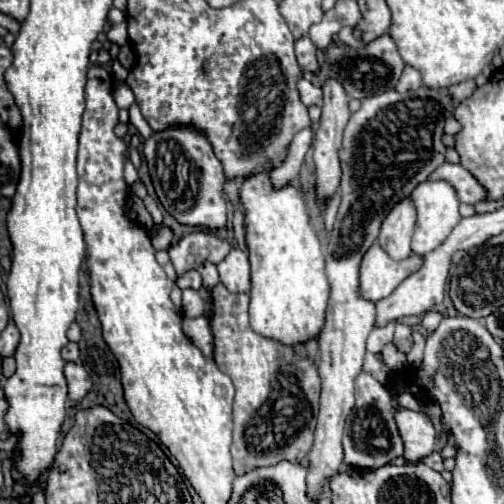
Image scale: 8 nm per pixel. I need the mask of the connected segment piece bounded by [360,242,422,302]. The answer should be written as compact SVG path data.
M376 242L368 248L360 262L360 296L370 302L378 302L422 264L420 256L410 256L402 262L394 262Z

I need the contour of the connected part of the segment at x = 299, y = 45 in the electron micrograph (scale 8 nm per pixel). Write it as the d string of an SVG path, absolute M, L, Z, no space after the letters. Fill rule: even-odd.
M308 36L296 40L296 60L302 66L302 72L316 72L318 70L318 56L316 56L316 46Z

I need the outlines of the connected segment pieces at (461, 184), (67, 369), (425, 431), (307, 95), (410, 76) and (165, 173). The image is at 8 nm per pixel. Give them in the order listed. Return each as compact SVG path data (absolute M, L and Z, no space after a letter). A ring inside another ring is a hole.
M444 162L430 174L428 180L450 182L452 188L456 190L456 194L458 194L458 200L466 202L466 204L476 204L476 202L484 200L484 196L486 196L486 190L480 186L480 182L460 164Z
M66 362L64 366L64 376L68 380L68 396L72 400L80 400L86 396L86 392L92 388L90 376L84 370L84 366L74 364L74 362Z
M408 408L396 410L396 424L404 440L404 458L410 464L418 464L420 458L432 454L436 430L424 412L414 412Z
M302 78L298 82L298 92L300 92L300 100L306 106L322 106L322 88L316 88L312 82Z
M406 66L398 84L396 84L396 90L398 92L410 92L410 90L418 90L422 86L422 78L418 74L418 70L414 70L412 66Z
M168 128L154 132L144 142L144 156L152 176L154 190L162 206L184 226L224 228L226 202L224 202L224 170L212 152L210 142L192 128Z

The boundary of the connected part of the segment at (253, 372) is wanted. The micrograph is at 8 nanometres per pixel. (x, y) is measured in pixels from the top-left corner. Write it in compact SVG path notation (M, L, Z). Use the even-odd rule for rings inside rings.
M218 284L212 298L210 326L214 334L214 360L218 368L232 378L236 388L232 410L234 474L242 476L282 460L294 464L304 462L312 448L320 396L316 340L302 346L284 346L262 338L248 324L248 294L232 294L224 284Z

